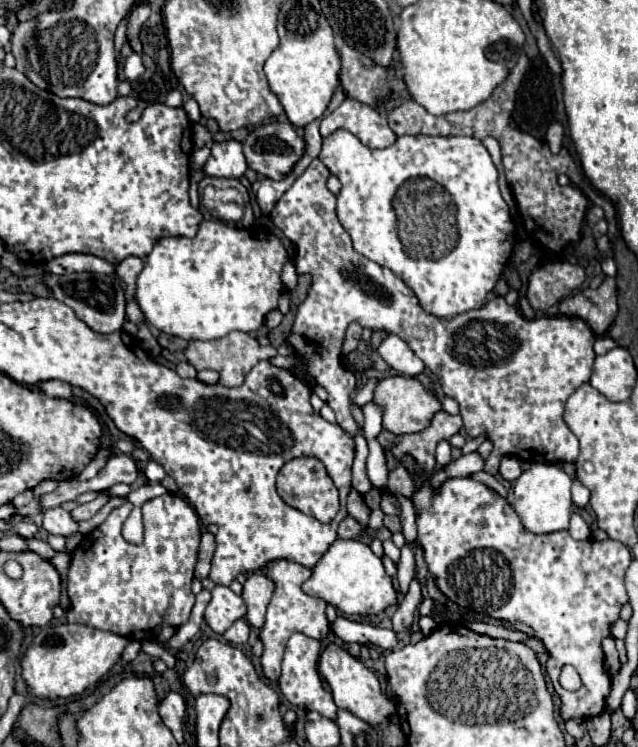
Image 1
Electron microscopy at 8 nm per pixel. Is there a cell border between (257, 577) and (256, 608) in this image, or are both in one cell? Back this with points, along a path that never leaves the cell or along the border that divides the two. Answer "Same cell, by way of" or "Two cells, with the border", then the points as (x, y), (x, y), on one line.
Same cell, by way of (263, 594)

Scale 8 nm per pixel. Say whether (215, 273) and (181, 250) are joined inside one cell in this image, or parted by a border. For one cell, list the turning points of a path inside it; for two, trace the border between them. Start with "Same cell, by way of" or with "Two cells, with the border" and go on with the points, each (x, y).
Same cell, by way of (183, 273), (175, 260)

